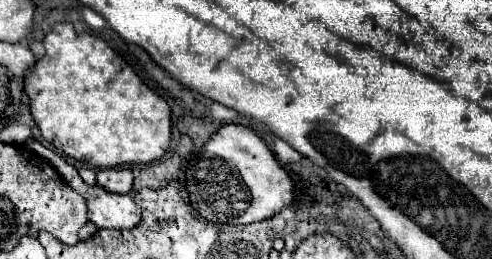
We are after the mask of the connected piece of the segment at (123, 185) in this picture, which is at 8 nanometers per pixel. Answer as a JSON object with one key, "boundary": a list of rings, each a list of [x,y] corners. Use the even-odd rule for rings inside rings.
{"boundary":[[[99,169],[97,183],[111,193],[131,193],[133,175],[129,169]]]}

